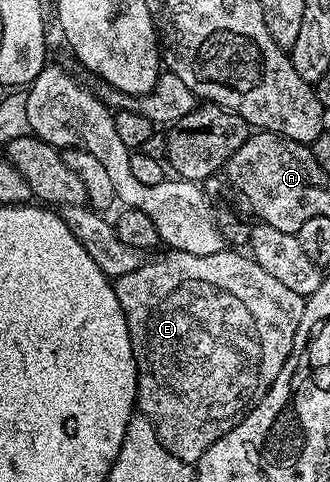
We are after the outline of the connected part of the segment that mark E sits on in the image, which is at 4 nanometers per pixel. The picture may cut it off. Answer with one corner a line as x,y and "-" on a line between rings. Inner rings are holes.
225,248
210,256
194,256
181,250
168,250
161,258
156,258
153,262
145,261
137,270
126,272
126,276
117,278
114,282
118,304
126,316
130,344
136,361
136,404
139,413
150,420
150,424
154,428
158,440
166,448
166,452
178,456
178,460
189,464
199,462
206,452
206,448
210,448
210,444
214,444
222,436
226,436
226,432
230,432
230,428
238,425
260,403
262,396
266,396
266,392
274,384
274,380
278,380
278,372
282,372
282,368
294,348
294,336
298,332
298,324
302,320
305,295
286,288
286,284
274,280
274,276
270,276
270,272
266,272
266,268
262,268
251,256
247,253
240,253
244,252

